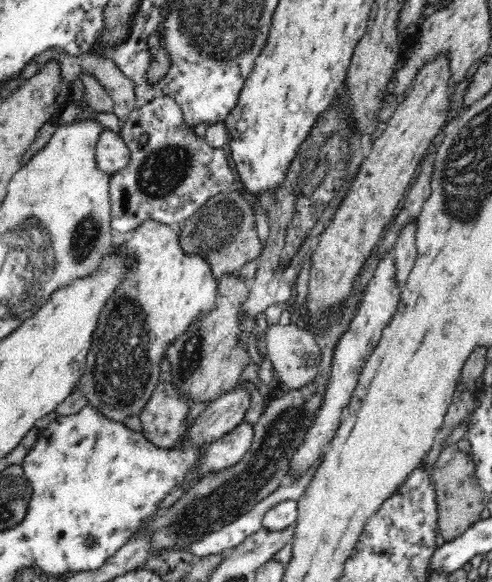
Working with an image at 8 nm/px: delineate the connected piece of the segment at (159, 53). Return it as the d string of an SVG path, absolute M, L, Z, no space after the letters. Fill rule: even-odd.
M157 22L157 26L147 36L149 62L147 62L147 70L143 74L143 81L147 81L147 85L159 84L174 67L174 54L166 42L167 35L166 22Z

